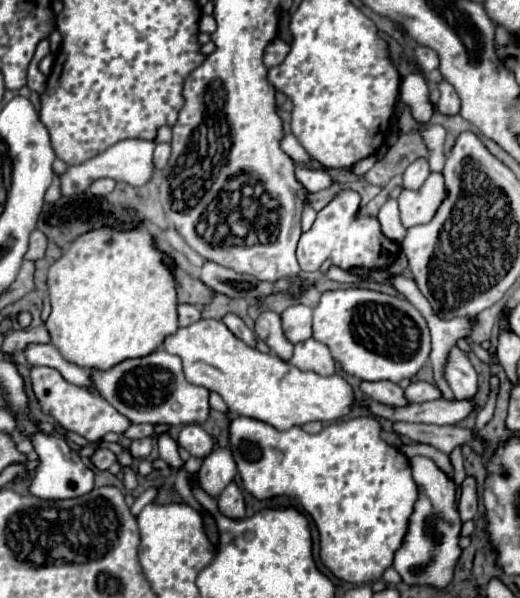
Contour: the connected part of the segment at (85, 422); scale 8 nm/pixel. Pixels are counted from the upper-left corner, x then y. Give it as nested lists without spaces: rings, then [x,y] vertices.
[[[34,367],[30,377],[34,395],[38,397],[42,411],[52,415],[64,429],[74,431],[88,441],[100,441],[110,431],[122,433],[130,425],[130,421],[124,415],[120,415],[104,397],[90,395],[90,391],[86,391],[84,387],[70,387],[70,383],[66,383],[62,375],[58,375],[58,371],[50,367]]]

